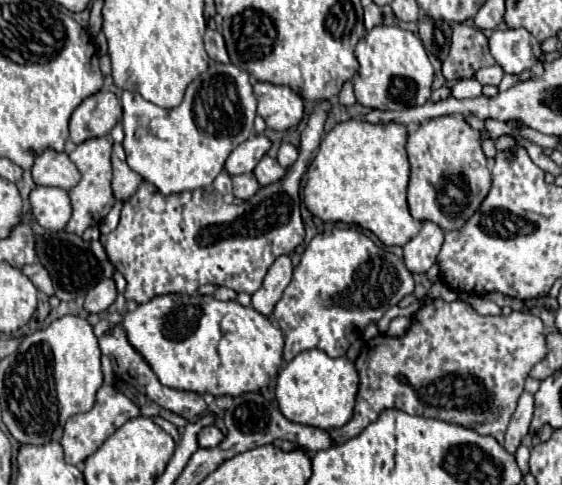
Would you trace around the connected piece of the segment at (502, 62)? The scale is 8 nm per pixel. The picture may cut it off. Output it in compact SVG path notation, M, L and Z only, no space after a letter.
M498 28L490 36L490 54L506 74L520 74L538 66L542 50L538 40L524 28Z

